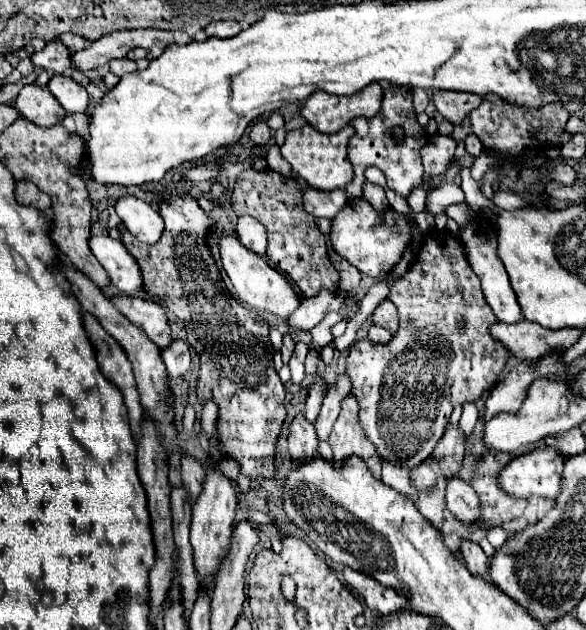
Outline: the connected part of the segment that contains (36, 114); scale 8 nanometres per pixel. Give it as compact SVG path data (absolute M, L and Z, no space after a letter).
M36 83L26 85L20 95L16 97L16 109L22 117L28 121L40 125L40 127L52 127L62 121L66 111L62 111L62 105L54 99L54 95Z

